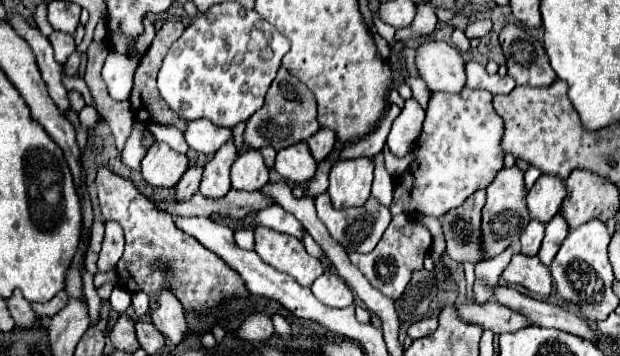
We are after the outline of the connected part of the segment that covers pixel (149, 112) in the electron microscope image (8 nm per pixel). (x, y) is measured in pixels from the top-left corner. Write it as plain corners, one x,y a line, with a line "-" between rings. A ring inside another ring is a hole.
167,20
159,30
157,30
157,36
155,36
155,40
153,40
153,44
149,46
149,50
141,56
141,60
139,60
139,66
137,66
137,70
135,70
135,80
133,80
133,90
131,90
131,98
129,98
129,102
131,102
131,110
133,110
133,116
135,116
135,120
137,122
141,122
141,124
171,124
171,126
177,126
181,132
187,128
187,122
183,120
183,118
179,118
179,114
175,114
173,110
169,110
169,106
163,102
163,98
159,96
159,90
157,90
157,86
155,86
155,78
157,78
157,72
159,72
159,68
161,68
161,60
163,60
163,56
167,54
167,50
169,50
169,46
183,34
183,30
185,30
185,26
181,24
181,22
177,22
177,20

